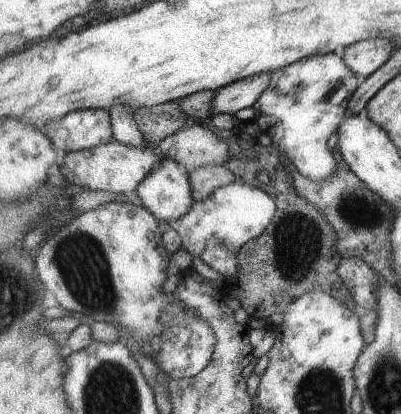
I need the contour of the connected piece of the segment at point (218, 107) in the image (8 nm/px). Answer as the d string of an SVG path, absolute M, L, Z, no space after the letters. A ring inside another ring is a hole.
M273 73L252 75L248 79L236 81L223 90L218 90L218 95L212 101L212 120L216 115L236 115L238 111L253 108L258 99L264 95L273 82Z

